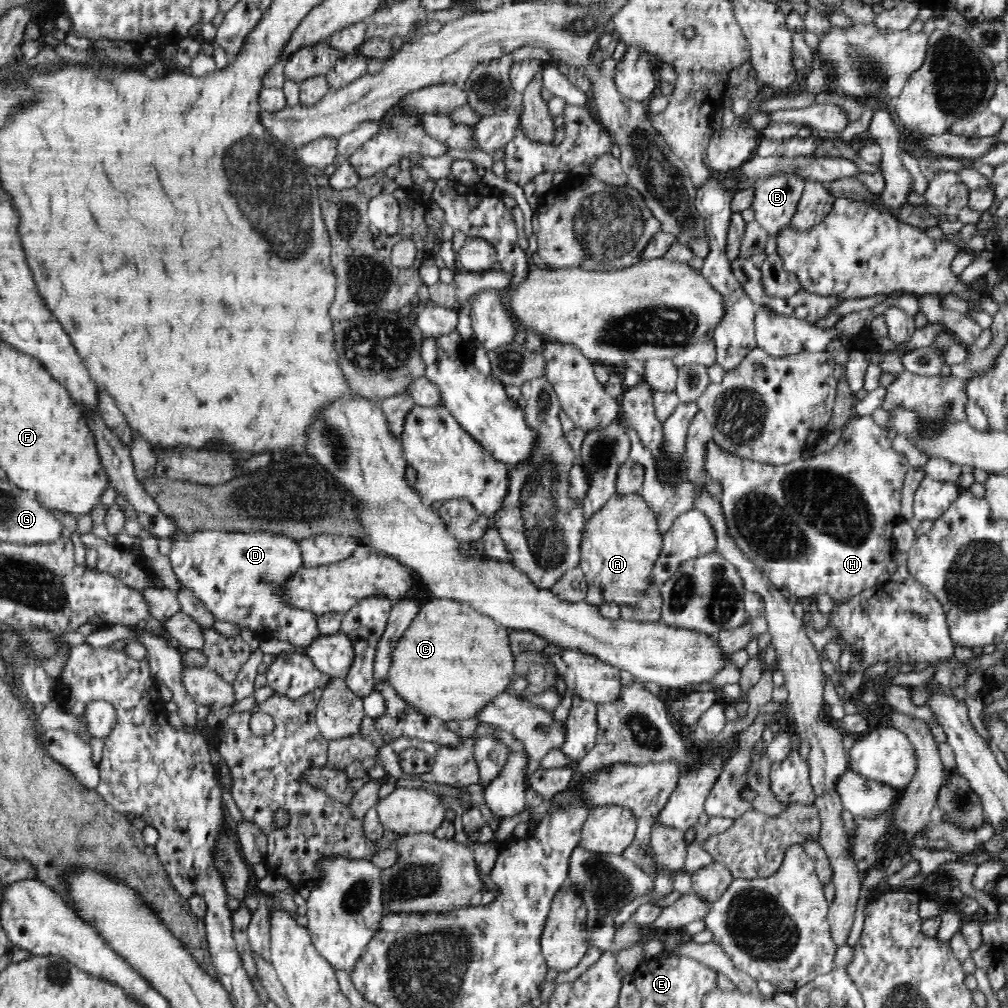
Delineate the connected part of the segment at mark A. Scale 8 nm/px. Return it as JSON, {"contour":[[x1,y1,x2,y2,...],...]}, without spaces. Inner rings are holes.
{"contour":[[616,492,604,506,585,522,581,536,579,566,586,577,587,603,594,607,604,603,634,605,644,598,648,586,648,574,662,550,662,538,656,525,656,515,645,498,638,492]]}

